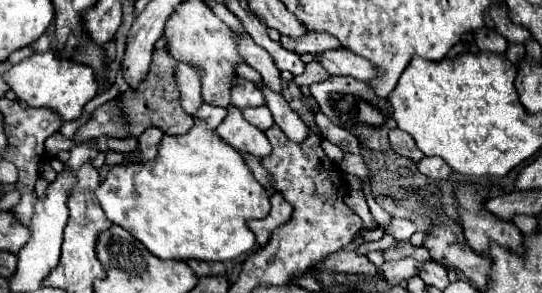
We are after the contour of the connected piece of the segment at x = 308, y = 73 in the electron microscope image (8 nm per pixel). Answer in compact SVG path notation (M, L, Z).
M309 62L305 66L305 72L301 76L293 78L293 84L297 84L297 86L311 86L313 82L321 82L321 80L327 80L327 78L331 78L331 76L323 72L319 62Z

